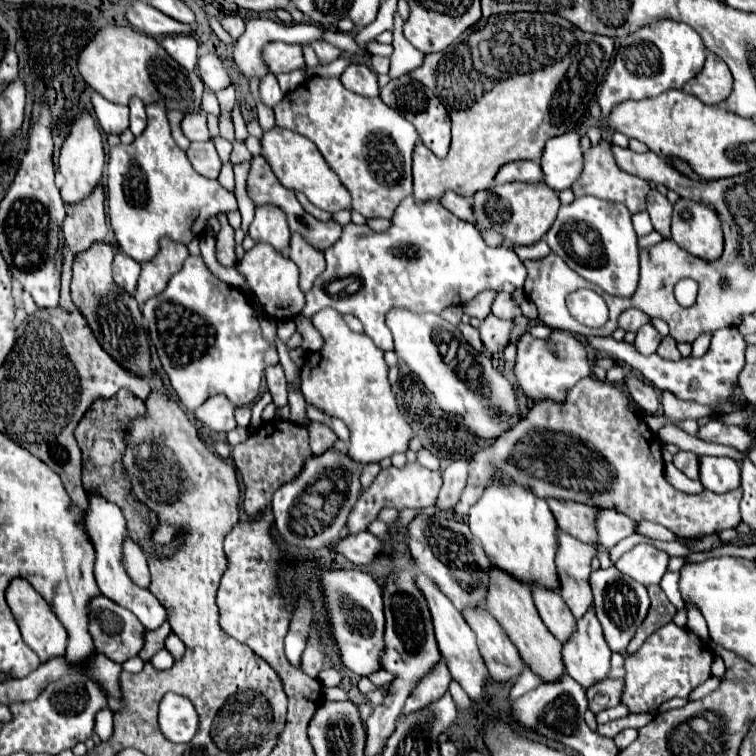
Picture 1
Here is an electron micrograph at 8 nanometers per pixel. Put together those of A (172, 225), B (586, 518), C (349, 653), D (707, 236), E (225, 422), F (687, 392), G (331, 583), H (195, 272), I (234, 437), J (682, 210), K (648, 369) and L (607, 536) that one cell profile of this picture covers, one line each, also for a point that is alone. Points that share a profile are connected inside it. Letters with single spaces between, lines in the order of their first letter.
A
B
C G
D J
E
F K
H
I
L

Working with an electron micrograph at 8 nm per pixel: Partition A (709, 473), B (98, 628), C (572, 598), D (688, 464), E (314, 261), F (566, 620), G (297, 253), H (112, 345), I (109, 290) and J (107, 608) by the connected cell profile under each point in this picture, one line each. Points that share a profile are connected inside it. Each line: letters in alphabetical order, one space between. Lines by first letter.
A
B J
C
D
E G
F
H I

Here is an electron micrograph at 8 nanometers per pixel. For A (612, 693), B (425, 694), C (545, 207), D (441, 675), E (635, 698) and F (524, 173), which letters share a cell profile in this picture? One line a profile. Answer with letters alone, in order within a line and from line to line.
A
B D
C
E
F

